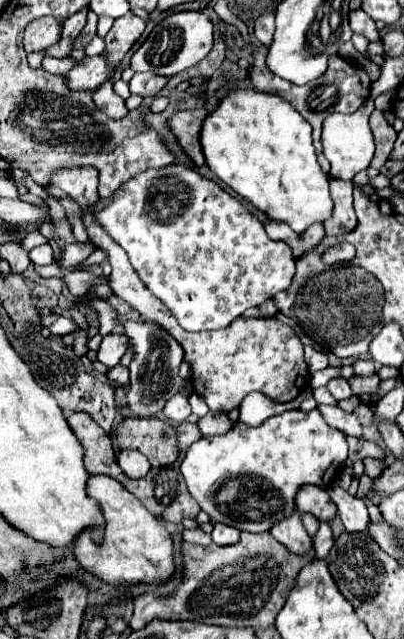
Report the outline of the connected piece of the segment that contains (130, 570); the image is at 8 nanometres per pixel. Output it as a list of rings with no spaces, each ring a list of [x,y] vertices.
[[[90,476],[86,494],[98,500],[106,524],[102,542],[94,542],[90,532],[82,532],[82,536],[74,540],[72,546],[78,562],[88,572],[110,584],[166,582],[174,574],[174,560],[172,560],[172,538],[162,526],[162,522],[154,514],[150,514],[140,504],[140,500],[136,500],[126,488],[122,488],[122,484],[110,480],[108,476]]]

